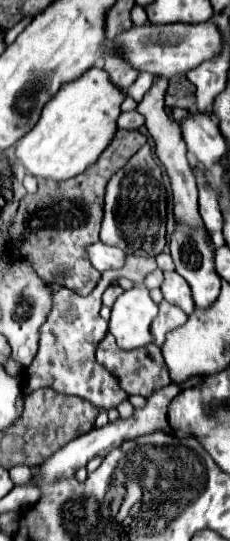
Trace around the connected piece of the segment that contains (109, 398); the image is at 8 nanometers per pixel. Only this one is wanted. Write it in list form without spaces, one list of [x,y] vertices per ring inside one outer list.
[[[127,256],[123,268],[103,272],[101,280],[97,282],[95,290],[89,296],[79,296],[69,288],[59,288],[57,292],[53,292],[53,308],[47,316],[47,322],[41,326],[39,352],[37,352],[33,364],[25,370],[23,394],[49,386],[61,394],[73,394],[83,400],[89,400],[91,404],[99,406],[101,410],[109,410],[109,408],[117,406],[121,400],[125,400],[127,396],[125,396],[125,392],[121,392],[115,376],[111,376],[111,372],[107,372],[107,368],[97,364],[97,360],[93,356],[99,340],[107,332],[107,322],[99,316],[101,294],[107,290],[107,286],[111,282],[115,282],[121,276],[131,276],[131,280],[139,284],[155,268],[157,268],[155,258]]]

